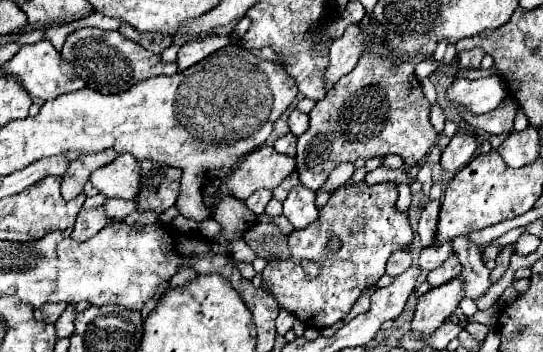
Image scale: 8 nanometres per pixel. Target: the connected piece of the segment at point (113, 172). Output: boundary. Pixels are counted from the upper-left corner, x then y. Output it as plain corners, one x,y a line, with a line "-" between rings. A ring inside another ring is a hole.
120,154
114,162
94,170
90,182
106,198
124,198
134,200
140,184
140,166
134,156

